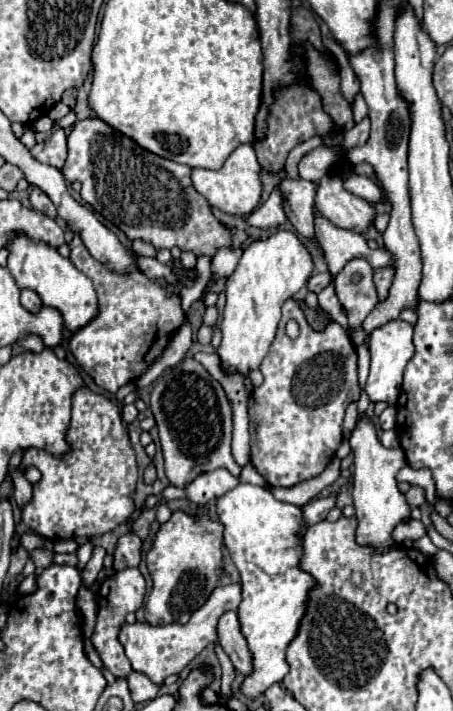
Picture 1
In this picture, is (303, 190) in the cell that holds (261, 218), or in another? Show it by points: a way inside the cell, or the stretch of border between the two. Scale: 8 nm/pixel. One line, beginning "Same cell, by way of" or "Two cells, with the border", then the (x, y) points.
Two cells, with the border (277, 187), (282, 192), (282, 204), (287, 220)

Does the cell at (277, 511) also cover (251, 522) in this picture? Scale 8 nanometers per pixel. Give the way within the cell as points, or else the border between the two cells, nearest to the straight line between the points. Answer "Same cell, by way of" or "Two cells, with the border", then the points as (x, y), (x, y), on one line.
Same cell, by way of (264, 511)

